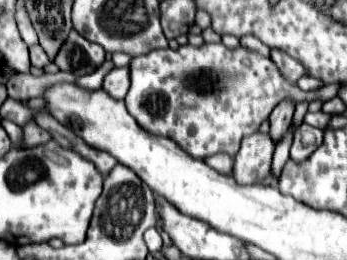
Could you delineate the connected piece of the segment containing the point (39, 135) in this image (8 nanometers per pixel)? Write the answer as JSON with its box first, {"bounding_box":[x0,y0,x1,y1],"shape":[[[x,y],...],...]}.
{"bounding_box":[23,123,51,147],"shape":[[[27,123],[27,125],[23,127],[23,131],[25,131],[25,135],[23,135],[25,147],[35,147],[35,145],[43,145],[43,143],[51,141],[51,135],[49,135],[45,129],[37,127],[35,123]]]}

